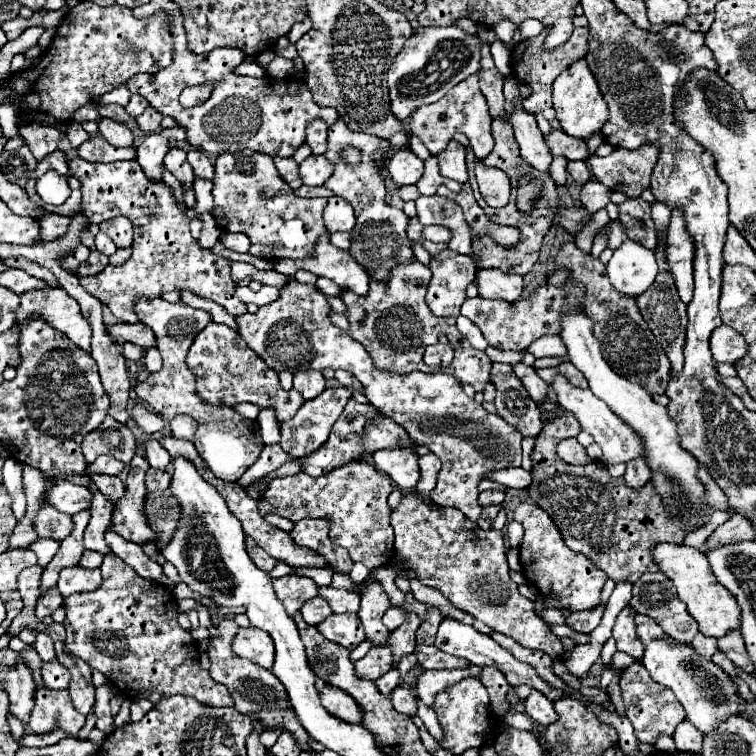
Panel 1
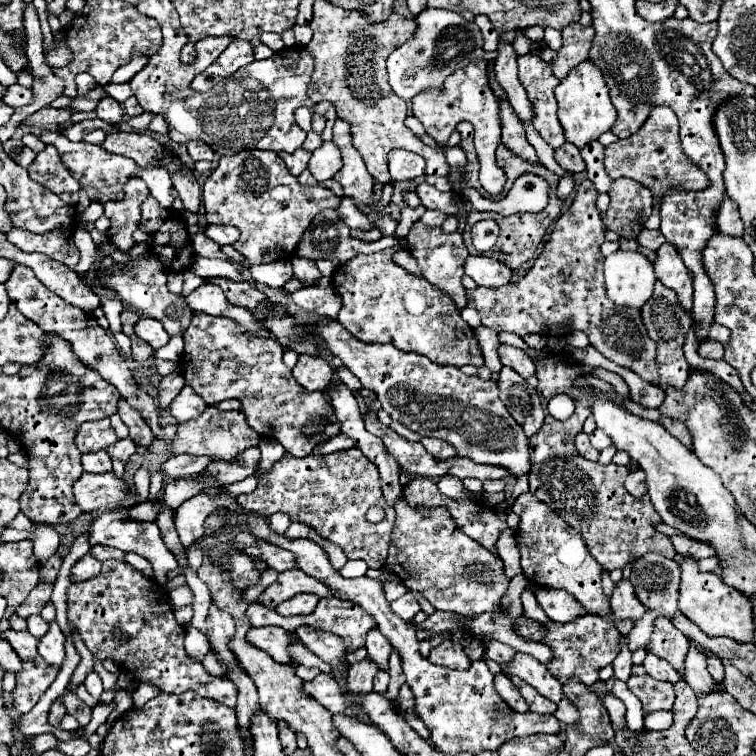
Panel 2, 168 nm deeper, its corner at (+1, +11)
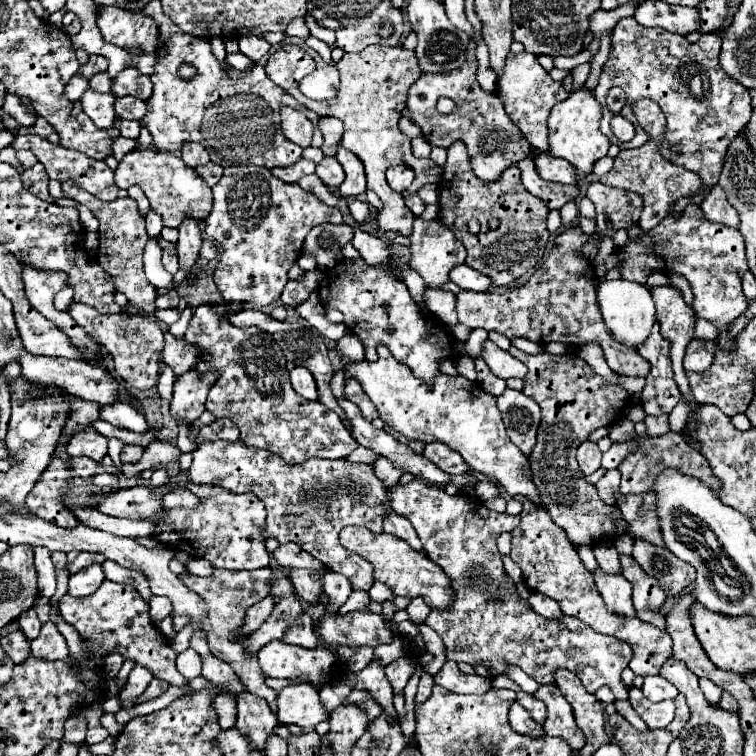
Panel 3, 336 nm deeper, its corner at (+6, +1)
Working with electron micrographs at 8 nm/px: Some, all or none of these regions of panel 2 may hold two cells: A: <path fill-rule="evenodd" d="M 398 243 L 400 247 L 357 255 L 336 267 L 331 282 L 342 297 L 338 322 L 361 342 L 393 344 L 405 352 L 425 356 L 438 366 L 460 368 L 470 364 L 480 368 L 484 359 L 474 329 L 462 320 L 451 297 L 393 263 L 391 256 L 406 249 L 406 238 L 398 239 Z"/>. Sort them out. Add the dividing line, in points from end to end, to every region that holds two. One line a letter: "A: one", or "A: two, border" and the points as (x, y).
A: one

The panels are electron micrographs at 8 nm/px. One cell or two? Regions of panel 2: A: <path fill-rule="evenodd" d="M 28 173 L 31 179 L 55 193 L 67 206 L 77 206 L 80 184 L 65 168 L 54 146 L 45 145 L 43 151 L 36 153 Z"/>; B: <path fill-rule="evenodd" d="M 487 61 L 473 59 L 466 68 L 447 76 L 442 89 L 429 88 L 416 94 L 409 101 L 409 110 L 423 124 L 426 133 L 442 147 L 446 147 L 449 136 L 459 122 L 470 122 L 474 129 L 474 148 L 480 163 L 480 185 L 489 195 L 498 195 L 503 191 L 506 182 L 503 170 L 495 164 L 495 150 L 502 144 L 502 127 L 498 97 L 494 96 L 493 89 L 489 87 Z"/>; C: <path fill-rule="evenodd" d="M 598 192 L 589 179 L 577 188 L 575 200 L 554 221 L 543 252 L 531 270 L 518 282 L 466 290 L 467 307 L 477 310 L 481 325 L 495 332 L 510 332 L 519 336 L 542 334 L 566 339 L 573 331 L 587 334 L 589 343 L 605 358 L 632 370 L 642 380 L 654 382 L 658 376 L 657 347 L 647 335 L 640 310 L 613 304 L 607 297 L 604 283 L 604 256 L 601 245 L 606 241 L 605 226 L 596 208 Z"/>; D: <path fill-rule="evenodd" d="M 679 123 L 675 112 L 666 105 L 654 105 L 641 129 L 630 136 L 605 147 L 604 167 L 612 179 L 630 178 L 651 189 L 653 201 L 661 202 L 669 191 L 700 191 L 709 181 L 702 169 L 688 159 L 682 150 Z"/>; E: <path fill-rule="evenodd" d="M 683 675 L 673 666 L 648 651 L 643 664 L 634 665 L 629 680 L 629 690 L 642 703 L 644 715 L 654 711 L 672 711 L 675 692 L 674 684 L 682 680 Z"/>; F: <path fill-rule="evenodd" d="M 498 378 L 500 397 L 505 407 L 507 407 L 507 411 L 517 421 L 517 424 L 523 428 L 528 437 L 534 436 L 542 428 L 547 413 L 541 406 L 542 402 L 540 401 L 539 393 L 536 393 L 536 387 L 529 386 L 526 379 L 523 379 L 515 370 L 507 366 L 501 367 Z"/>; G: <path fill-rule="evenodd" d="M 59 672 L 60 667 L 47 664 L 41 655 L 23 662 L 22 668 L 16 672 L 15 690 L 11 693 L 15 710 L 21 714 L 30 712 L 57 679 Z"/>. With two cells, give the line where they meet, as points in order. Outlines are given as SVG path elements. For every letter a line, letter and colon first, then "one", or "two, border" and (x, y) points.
A: one
B: one
C: one
D: one
E: two, border (641, 665), (655, 679), (668, 681), (673, 684)
F: one
G: one

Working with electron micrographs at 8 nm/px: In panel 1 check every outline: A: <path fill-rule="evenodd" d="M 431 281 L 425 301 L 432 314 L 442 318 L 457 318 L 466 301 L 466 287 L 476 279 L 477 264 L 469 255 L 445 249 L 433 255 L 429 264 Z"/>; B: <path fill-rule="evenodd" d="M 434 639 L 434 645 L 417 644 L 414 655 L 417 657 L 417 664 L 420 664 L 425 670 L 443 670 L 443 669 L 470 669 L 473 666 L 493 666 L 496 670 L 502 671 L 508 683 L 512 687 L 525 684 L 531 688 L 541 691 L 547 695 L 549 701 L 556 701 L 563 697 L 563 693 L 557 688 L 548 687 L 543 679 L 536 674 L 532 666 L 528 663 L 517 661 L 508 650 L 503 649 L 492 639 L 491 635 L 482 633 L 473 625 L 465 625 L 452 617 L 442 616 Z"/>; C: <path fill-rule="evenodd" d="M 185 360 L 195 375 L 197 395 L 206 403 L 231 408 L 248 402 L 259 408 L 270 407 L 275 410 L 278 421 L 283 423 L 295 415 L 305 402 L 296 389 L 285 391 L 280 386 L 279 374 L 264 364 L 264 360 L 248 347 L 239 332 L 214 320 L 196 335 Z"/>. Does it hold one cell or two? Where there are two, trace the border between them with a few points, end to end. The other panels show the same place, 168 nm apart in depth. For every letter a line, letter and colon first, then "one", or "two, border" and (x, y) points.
A: one
B: two, border (434, 646), (445, 653), (465, 658), (471, 664)
C: one

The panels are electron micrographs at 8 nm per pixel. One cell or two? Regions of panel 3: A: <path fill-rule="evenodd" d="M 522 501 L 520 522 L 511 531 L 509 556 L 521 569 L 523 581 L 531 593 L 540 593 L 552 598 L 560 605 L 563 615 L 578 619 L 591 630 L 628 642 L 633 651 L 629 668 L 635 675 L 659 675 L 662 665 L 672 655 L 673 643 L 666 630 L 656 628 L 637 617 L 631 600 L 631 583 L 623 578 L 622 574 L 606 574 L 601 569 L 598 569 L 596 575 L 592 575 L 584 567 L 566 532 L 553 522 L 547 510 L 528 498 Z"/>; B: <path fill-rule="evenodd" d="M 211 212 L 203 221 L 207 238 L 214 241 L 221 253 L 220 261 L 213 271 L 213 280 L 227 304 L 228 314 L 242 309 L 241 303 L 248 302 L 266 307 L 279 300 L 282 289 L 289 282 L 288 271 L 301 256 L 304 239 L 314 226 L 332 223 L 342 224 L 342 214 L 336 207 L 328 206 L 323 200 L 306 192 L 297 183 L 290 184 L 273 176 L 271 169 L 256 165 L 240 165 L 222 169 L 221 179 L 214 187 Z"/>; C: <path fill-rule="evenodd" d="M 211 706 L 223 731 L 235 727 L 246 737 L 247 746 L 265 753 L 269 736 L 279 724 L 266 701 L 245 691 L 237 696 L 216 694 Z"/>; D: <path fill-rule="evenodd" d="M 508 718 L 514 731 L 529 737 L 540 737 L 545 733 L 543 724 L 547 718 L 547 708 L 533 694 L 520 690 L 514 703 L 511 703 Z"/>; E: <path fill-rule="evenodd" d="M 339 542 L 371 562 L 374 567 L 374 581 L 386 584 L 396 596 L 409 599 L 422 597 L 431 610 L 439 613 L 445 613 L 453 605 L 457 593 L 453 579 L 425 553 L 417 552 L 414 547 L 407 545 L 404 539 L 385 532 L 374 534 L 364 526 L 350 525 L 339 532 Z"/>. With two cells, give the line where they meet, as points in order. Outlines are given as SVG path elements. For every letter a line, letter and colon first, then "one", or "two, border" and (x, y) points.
A: two, border (594, 575), (595, 587), (605, 607), (610, 612), (616, 613), (619, 616), (636, 617)
B: one
C: two, border (235, 696), (236, 711), (235, 726)
D: two, border (515, 701), (537, 723), (542, 725)
E: one

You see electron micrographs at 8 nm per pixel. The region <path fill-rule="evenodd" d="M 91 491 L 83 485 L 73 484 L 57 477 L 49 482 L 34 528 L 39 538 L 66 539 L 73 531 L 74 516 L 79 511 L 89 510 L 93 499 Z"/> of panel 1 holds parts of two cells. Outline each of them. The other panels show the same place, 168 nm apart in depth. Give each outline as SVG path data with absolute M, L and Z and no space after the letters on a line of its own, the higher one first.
M57 477L55 481L48 483L45 501L57 511L74 516L79 511L91 508L92 496L91 491L83 485Z
M44 501L38 515L35 515L34 528L39 538L50 538L61 542L73 531L72 516L57 511Z

